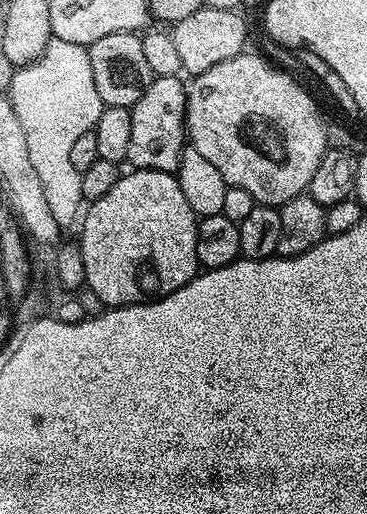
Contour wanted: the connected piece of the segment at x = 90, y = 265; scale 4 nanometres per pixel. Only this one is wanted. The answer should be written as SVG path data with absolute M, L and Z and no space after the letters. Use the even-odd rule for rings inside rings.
M139 171L123 174L95 203L89 204L82 223L80 244L83 253L85 286L107 308L131 307L134 303L149 303L163 299L168 293L180 289L199 274L196 257L199 216L184 197L177 178L169 171Z

